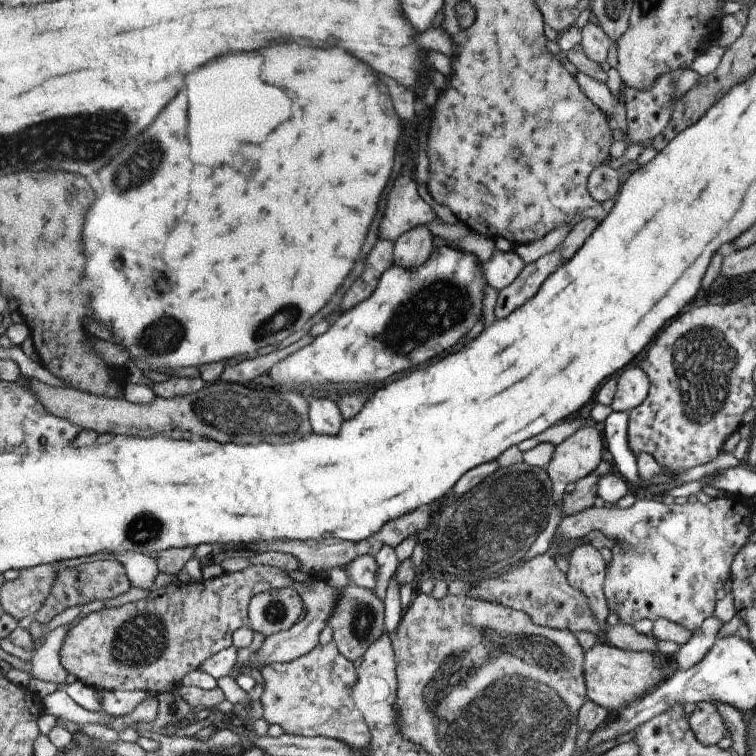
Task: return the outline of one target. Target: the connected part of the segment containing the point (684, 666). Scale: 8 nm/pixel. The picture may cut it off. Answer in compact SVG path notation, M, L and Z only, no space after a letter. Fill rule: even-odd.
M707 618L697 630L693 630L693 636L687 644L683 644L677 654L673 654L673 664L677 670L689 670L691 666L695 666L697 662L703 660L703 656L709 652L713 640L715 640L715 634L717 630L721 628L723 624L717 620L717 618Z

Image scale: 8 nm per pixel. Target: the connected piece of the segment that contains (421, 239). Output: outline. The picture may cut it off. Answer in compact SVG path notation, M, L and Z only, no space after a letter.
M427 226L413 228L395 242L395 266L421 268L431 260L437 246L439 240Z

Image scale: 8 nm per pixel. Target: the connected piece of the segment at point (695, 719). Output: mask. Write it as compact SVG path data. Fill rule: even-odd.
M709 702L695 704L695 710L691 712L691 716L687 716L687 720L693 736L703 746L715 746L727 730L727 724L721 720L715 704Z

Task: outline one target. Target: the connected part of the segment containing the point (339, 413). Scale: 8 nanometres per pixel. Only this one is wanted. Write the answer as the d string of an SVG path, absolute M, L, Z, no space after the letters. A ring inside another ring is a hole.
M313 400L311 402L311 422L315 428L315 434L321 436L339 436L341 426L347 418L343 418L343 410L339 404L331 400Z

